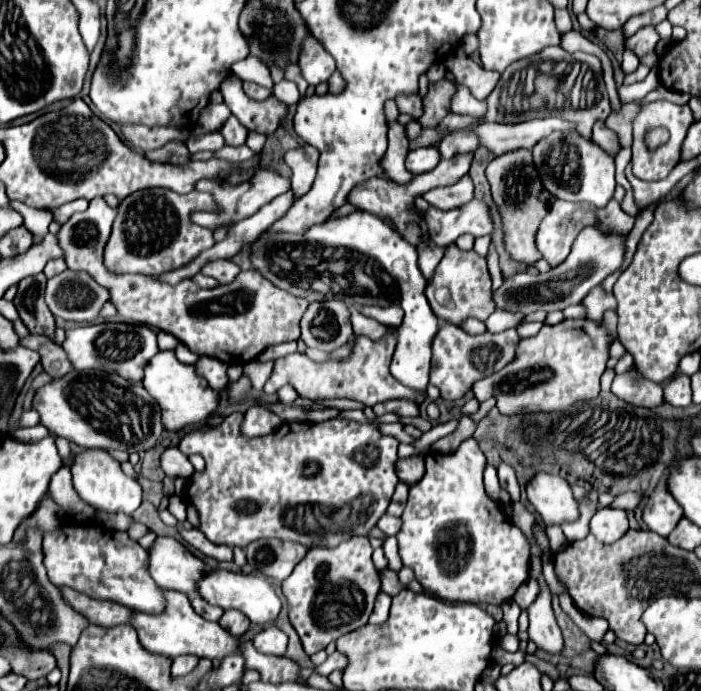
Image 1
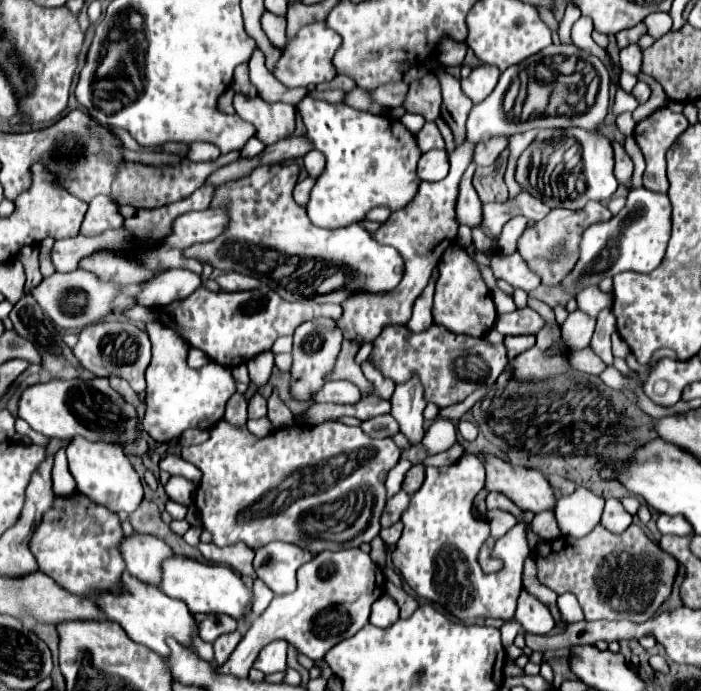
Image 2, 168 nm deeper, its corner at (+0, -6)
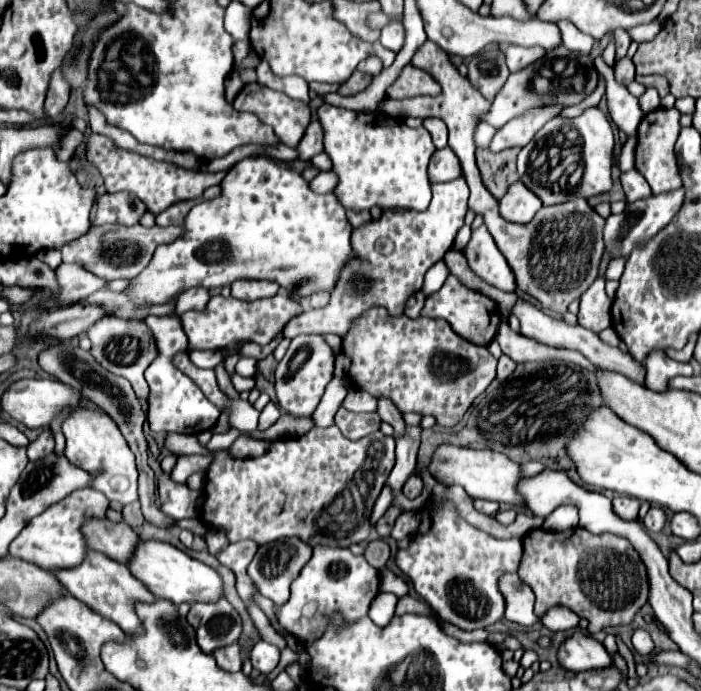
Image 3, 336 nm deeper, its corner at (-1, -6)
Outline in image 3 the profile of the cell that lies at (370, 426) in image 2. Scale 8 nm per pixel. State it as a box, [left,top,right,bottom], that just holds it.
[335,409,381,439]

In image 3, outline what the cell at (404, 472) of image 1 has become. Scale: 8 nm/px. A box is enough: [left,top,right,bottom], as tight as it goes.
[403,473,423,499]

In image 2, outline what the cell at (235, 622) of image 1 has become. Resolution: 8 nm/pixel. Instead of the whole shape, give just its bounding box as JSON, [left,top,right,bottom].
[214,631,242,665]

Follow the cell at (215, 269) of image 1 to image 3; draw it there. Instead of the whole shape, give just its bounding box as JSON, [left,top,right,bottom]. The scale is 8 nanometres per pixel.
[231,279,279,301]

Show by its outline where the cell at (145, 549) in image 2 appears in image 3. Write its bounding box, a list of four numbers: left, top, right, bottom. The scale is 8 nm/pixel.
[85,519,141,565]

